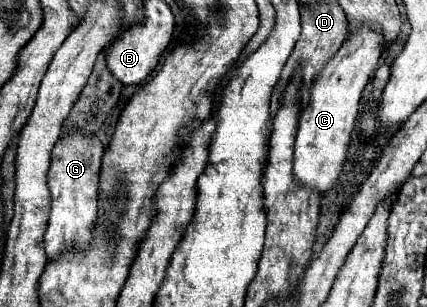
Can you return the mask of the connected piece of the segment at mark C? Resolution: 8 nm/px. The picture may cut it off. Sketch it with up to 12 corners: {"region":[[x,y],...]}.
{"region":[[351,31],[313,79],[293,173],[339,179],[359,99],[385,37]]}

